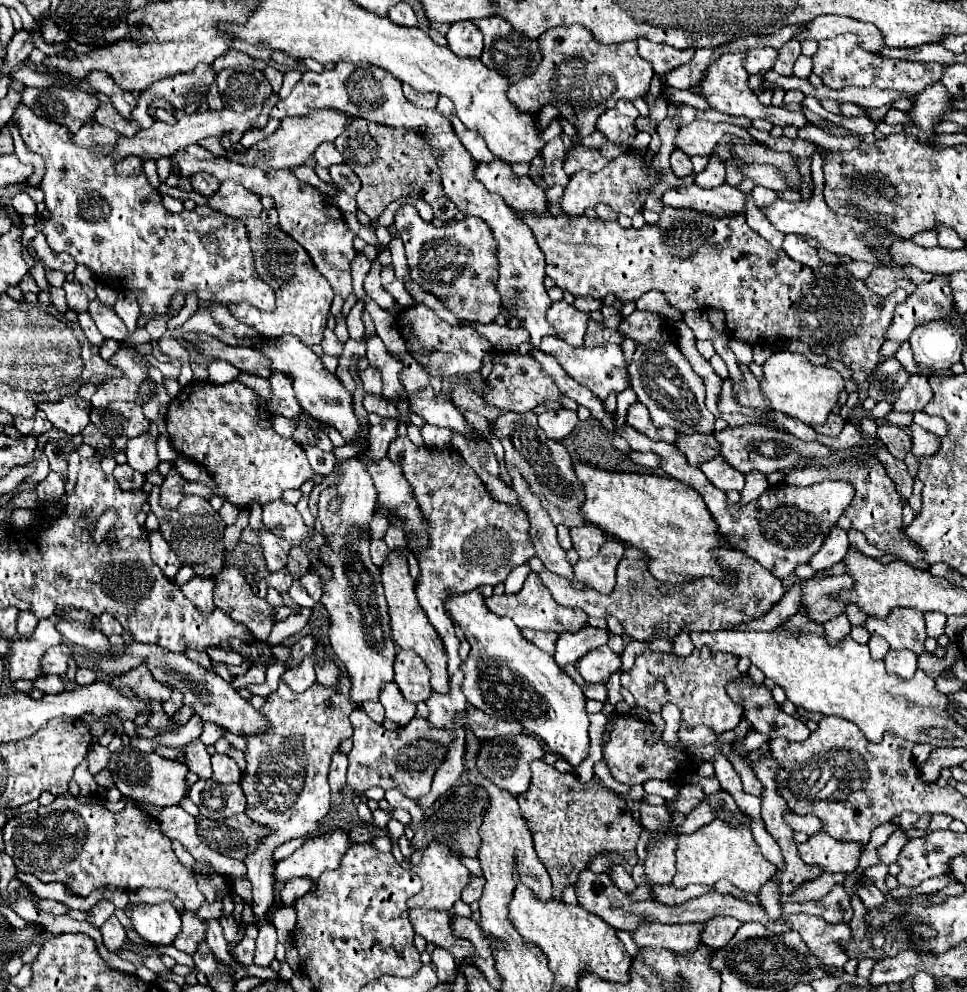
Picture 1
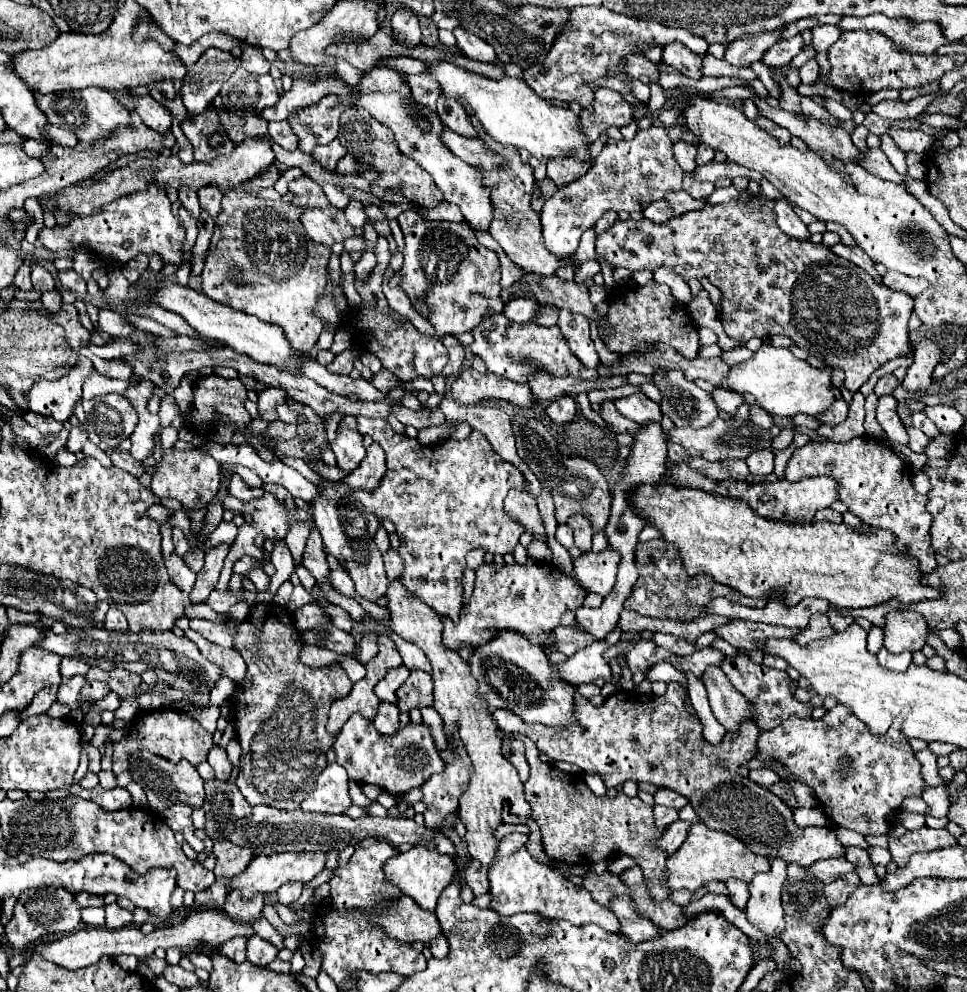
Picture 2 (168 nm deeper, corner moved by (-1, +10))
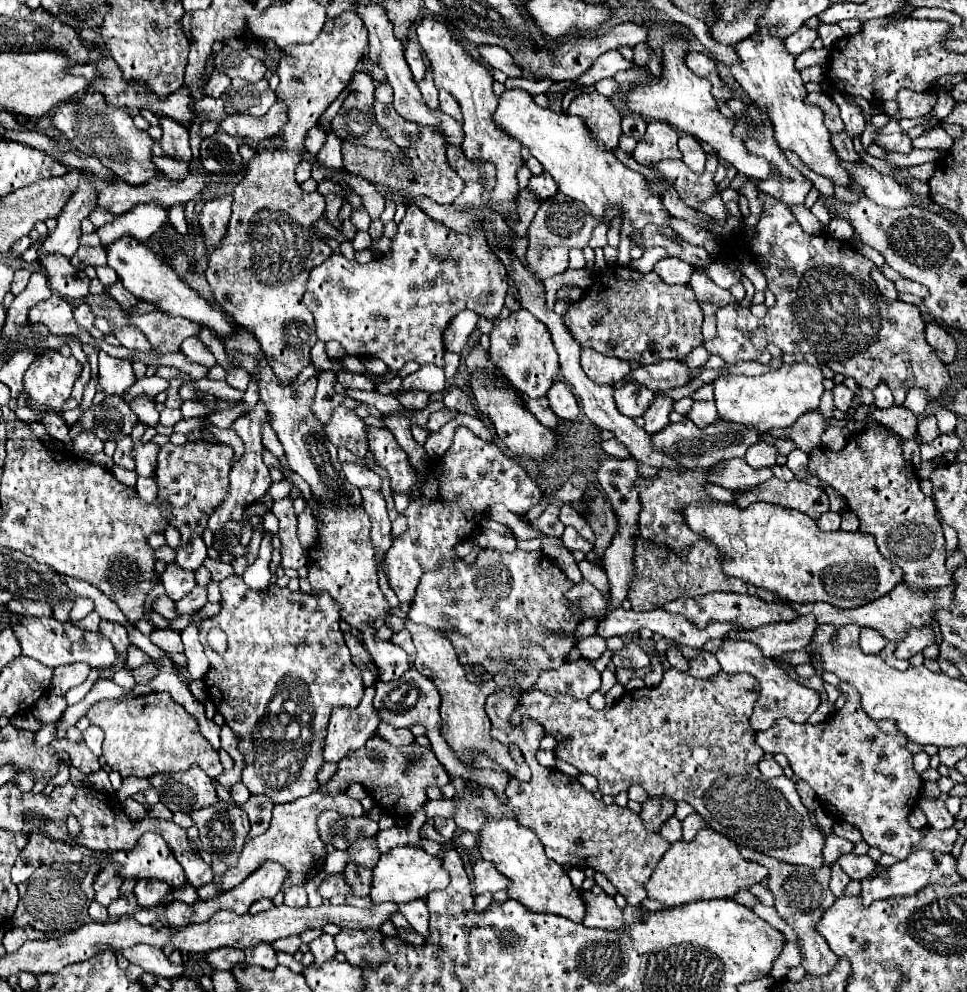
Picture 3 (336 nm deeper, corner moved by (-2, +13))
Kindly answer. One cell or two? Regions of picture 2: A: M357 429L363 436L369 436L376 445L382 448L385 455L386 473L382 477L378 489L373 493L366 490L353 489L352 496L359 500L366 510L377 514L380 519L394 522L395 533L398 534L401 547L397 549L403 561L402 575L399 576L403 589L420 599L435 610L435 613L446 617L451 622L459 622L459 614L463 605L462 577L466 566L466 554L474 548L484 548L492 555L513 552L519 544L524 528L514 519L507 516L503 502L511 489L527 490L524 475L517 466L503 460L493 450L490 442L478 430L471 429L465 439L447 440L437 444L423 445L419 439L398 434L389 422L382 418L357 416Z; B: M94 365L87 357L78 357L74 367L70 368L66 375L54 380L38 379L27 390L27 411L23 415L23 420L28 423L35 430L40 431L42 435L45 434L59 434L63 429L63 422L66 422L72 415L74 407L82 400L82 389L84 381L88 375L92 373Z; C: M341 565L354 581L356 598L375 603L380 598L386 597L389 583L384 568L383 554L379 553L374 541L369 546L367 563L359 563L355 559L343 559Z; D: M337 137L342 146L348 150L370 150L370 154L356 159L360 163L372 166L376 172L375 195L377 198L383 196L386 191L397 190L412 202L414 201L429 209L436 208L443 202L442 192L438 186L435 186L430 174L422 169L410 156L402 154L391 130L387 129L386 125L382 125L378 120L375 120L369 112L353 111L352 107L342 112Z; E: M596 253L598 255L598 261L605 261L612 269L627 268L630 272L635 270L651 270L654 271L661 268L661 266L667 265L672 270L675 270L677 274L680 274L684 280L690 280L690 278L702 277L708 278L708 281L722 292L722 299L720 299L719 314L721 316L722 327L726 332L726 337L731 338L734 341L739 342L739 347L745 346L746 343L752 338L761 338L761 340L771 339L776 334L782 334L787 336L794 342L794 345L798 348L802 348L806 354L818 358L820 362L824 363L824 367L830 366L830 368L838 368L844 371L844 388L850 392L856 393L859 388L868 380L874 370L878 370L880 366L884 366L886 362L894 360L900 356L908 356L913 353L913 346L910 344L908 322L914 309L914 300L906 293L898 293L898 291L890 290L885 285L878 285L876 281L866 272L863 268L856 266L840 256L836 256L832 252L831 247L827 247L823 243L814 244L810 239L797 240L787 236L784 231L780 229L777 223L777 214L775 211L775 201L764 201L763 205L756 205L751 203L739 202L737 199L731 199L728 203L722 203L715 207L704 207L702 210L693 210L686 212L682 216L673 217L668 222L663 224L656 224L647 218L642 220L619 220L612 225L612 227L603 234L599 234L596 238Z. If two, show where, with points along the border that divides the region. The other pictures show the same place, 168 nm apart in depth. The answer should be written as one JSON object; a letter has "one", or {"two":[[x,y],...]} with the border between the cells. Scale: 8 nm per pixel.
{"A":"one","B":{"two":[[27,411],[34,411],[42,416],[50,416],[61,423]]},"C":"one","D":"one","E":"one"}

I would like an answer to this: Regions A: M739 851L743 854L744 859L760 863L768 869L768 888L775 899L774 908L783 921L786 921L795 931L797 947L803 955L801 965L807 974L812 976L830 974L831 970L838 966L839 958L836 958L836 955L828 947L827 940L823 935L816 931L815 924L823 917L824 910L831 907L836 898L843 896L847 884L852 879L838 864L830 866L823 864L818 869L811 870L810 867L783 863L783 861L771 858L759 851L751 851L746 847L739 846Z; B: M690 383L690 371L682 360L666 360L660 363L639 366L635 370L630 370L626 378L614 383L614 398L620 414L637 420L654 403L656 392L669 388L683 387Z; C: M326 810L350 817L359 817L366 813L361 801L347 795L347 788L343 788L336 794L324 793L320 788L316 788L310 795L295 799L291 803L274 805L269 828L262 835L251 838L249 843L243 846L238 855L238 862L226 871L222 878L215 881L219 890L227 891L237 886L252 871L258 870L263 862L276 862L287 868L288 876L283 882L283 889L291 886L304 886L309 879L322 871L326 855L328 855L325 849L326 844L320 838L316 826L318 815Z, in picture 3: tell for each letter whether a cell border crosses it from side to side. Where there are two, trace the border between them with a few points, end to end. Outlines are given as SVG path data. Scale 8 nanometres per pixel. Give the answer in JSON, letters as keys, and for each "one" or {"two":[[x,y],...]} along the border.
{"A":{"two":[[830,866],[828,885],[835,898]]},"B":{"two":[[614,388],[631,381],[646,386],[655,392]]},"C":"one"}

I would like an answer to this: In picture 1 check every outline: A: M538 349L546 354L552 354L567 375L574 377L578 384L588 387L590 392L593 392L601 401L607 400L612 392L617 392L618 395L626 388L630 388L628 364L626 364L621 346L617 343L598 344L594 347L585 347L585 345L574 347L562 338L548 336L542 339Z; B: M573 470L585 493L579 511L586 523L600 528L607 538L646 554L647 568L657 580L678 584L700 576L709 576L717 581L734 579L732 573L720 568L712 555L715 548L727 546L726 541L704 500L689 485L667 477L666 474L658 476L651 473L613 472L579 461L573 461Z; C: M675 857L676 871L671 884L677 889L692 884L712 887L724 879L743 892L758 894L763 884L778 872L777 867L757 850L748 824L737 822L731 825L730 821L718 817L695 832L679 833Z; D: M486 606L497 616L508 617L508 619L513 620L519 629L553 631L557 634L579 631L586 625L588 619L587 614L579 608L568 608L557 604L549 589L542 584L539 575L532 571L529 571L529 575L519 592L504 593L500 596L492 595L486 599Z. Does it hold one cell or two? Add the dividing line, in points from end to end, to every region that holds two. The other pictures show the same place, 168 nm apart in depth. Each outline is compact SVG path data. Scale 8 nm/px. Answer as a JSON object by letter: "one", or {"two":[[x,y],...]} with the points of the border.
{"A":"one","B":"one","C":"one","D":"one"}

